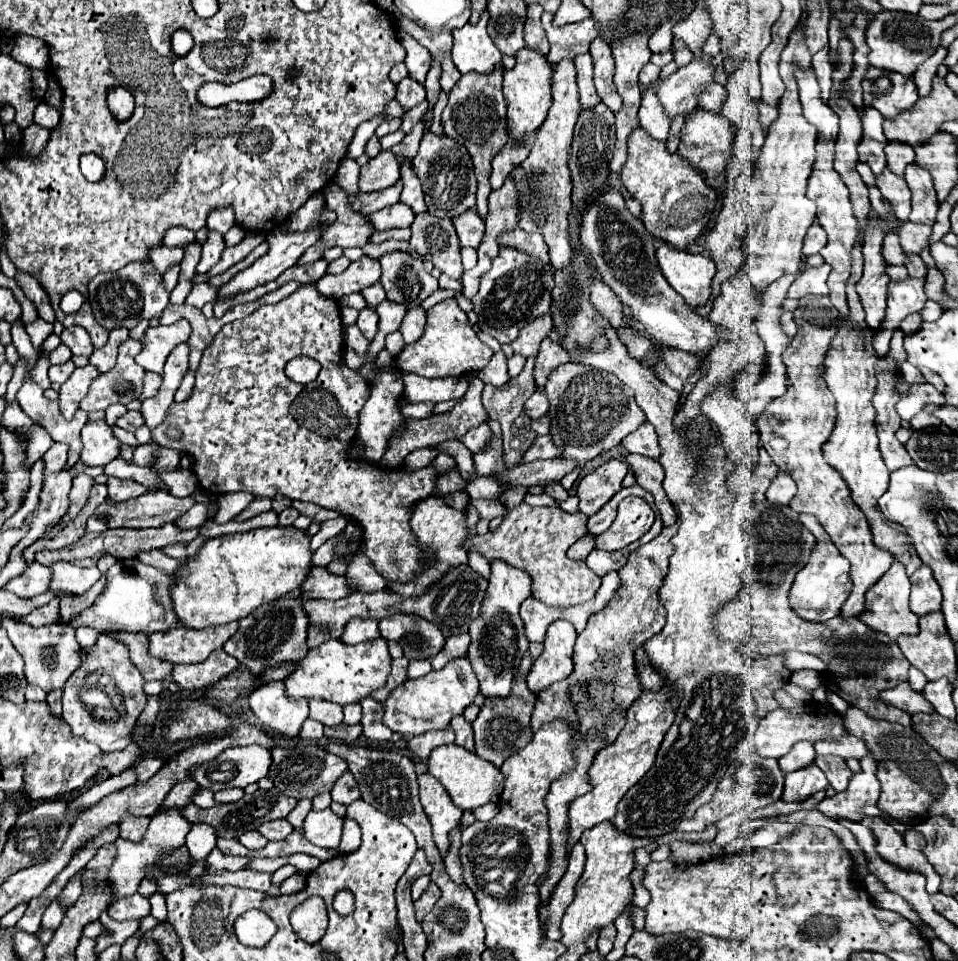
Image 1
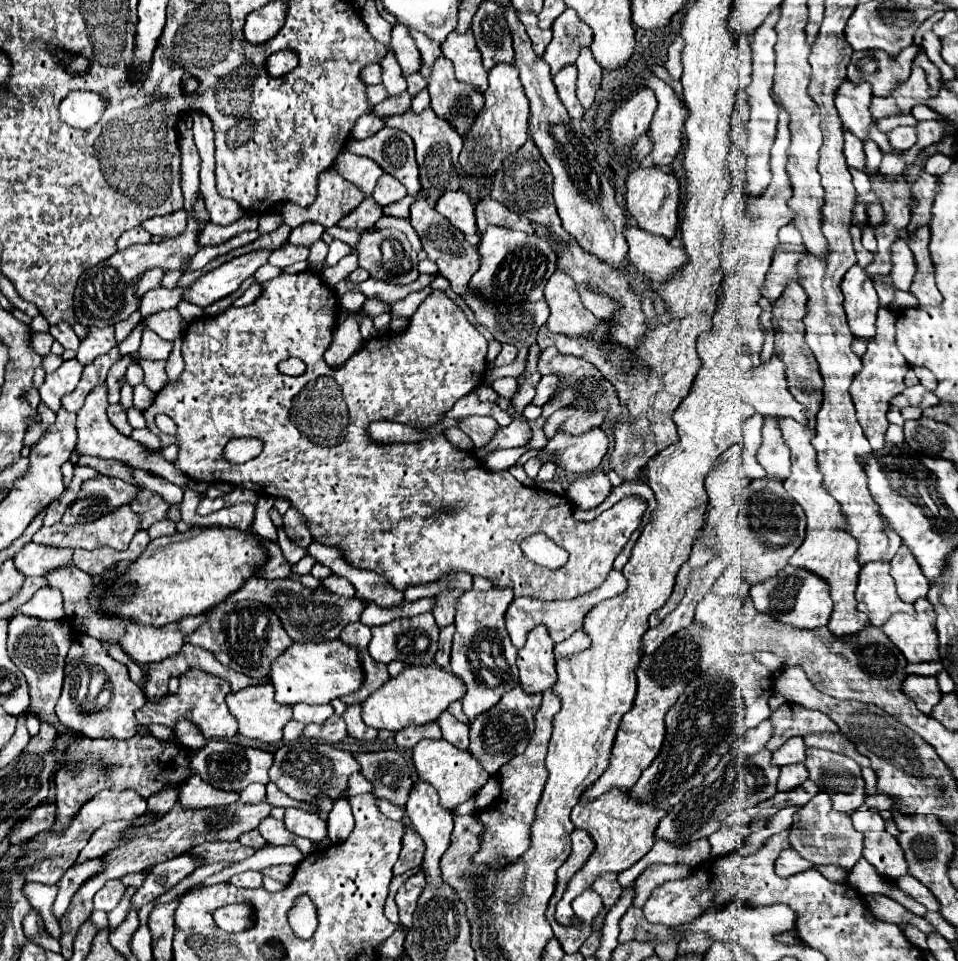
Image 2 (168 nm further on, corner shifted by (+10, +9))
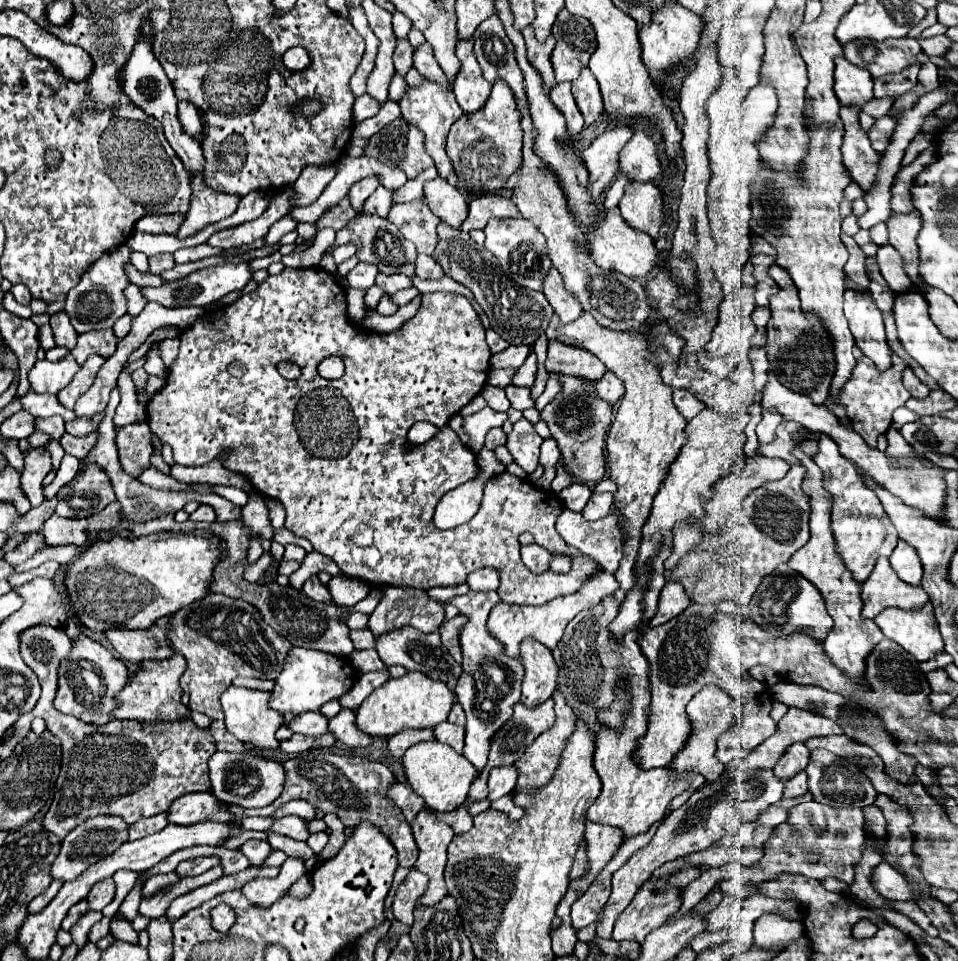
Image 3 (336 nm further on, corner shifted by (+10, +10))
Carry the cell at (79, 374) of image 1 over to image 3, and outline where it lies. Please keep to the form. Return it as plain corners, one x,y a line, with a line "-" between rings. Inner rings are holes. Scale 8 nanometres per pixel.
66,354
58,362
48,362
48,360
36,360
34,368
28,372
28,380
34,392
50,392
58,394
62,388
66,388
74,374
80,370
76,360

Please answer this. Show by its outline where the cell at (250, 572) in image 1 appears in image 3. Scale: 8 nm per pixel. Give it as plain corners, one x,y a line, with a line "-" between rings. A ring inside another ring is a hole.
148,534
140,538
110,536
108,540
94,540
70,564
64,566
64,584
76,618
92,632
106,630
142,630
152,626
160,616
170,616
176,610
204,598
208,594
208,578
218,562
220,542
216,536
196,534

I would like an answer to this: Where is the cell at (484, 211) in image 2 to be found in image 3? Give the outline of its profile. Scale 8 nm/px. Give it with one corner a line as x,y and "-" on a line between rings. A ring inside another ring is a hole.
484,194
470,202
468,216
462,222
460,230
464,232
470,232
474,228
484,230
490,218
516,218
516,214
518,214
518,208
509,198
498,194

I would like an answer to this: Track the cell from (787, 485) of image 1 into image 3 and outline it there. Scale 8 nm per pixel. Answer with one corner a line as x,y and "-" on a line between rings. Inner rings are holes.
762,410
762,420
760,420
760,424
756,426
756,434
758,434
760,444
768,444
768,442
774,440
776,428
778,428
778,424
780,424
782,420
784,420
784,418
782,418
776,410

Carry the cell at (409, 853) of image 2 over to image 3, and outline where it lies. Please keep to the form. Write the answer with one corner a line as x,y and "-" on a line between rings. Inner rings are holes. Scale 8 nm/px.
308,750
304,754
298,754
296,758
290,758
284,762
284,772
286,772
286,782
284,782
284,794
274,802
270,808
245,809
238,805
230,804
230,809
239,820
252,816
267,817
284,802
302,798
322,810
324,814
334,812
340,816
340,820
346,826
358,826
360,822
370,822
374,824
388,840
394,844
398,852
398,864
404,868
414,868
418,850
416,842
412,842
412,830
410,824
406,822
402,810
388,798
388,788
396,784
396,776
380,762
370,762
364,758
352,758
352,756
336,756
328,750

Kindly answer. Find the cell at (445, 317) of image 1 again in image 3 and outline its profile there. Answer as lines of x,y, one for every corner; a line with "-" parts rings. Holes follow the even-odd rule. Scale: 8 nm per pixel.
284,268
282,274
278,276
268,276
254,292
250,294
244,294
238,302
230,304
230,306
222,306
222,308
216,308
216,310
208,310
194,326
186,328
182,334
180,334
180,352
178,352
178,358
176,362
168,368
168,378
166,378
166,386
160,390
160,394
152,396
150,402
146,404
146,412
148,412
148,424
152,428
152,432
168,446
172,446
174,450
174,460
176,464
182,464
182,466
204,466
212,460
216,460
220,456
220,452
224,450
230,450
226,454
226,458
222,460
222,466
232,470
232,472
238,472
238,474
244,474
250,484
260,490
266,498
274,498
278,502
282,502
282,506
286,508
286,528
290,532
294,532
296,536
302,536
306,540
310,540
310,544
314,546
316,552
332,558
338,568
342,570
344,576
350,576
350,578
360,578
372,586
404,586
404,588
420,588
420,590
428,590
428,588
434,588
434,586
454,586
454,584
462,584
466,582
466,576
470,572
474,572
476,568
482,568
482,566
494,566
498,572
500,572
500,588
498,588
498,594
500,594
500,600
508,602
508,604
544,604
544,602
550,602
558,596
564,596
564,594
572,594
580,588
580,584
584,584
584,580
588,580
592,574
596,574
596,570
600,570
598,562
592,562
592,558
580,554
578,550
572,550
572,546
568,546
560,534
556,534
556,528
554,528
554,522
562,510
562,504
560,500
552,494
552,492
546,492
546,490
538,490
536,486
528,484
526,480
520,480
508,472
500,474
496,478
496,484
494,480
490,480
484,488
484,498
482,498
482,504
480,504
480,510
478,514
462,524
462,526
456,526
452,530
438,530
432,522
432,514
436,510
436,504
438,500
458,488
460,484
472,480
476,474
478,474
478,466
476,466
476,456
470,448
466,448
460,438
456,436
456,432
452,432
448,428
448,420
458,414
474,396
480,394
480,390
484,388
486,384
486,378
488,378
488,370
490,370
490,348
486,344
486,330
478,318
478,314
474,312
472,304
468,302
468,298
464,298
462,294
452,294
452,292
430,292
430,294
422,294
422,302
420,302
420,308
416,312
414,318
410,318
402,328
394,330
394,332
388,332
388,334
378,334
378,332
368,332
368,330
362,330
362,328
356,328
348,316
346,316
346,290
338,284
338,280
322,270
322,268
-
330,354
342,354
342,360
346,364
346,372
340,380
324,380
316,366
320,360
324,360
326,356
-
280,360
288,360
288,362
294,362
300,366
302,370
302,376
298,380
284,380
278,370
276,370
276,364
-
414,422
430,422
434,426
440,428
440,432
428,440
426,444
420,444
420,446
414,446
412,450
406,450
406,444
408,444
408,430
-
522,532
530,532
534,536
534,542
540,544
542,548
546,548
550,554
554,556
570,556
572,560
572,568
570,572
562,574
562,572
544,572
544,574
532,574
520,560
520,542
518,542
518,536

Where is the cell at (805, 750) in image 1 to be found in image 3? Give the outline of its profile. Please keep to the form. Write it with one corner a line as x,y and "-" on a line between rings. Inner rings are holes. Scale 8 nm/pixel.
792,744
784,752
784,758
780,758
780,762
774,766
774,774
780,780
788,780
788,778
796,776
798,772
806,770
808,760
810,760
810,750
804,744

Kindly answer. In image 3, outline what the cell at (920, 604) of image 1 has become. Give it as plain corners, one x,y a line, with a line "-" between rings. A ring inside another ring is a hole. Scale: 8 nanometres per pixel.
898,542
896,550
890,556
890,564
900,580
904,580
912,586
920,586
922,566
920,566
920,558
918,558
916,550
912,550
912,546
908,546
906,542

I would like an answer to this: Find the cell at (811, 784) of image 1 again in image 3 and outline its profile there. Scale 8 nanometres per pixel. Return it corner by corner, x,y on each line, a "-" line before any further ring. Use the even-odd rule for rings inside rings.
800,772
796,774
794,778
786,780
786,790
784,790
784,798
796,798
796,796
802,796
808,792
808,786
806,786
806,774

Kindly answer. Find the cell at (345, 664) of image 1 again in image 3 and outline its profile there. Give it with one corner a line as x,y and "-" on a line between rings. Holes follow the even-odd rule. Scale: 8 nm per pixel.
294,648
284,662
284,670
276,678
268,706
282,714
284,712
302,714
302,712
318,710
328,700
340,698
342,694
346,694
352,688
354,680
356,680
356,670
352,668
350,660
336,658
332,654
324,654
318,650

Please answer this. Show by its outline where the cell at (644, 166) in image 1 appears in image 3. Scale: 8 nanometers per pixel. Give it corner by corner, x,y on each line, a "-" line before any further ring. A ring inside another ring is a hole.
630,182
618,208
632,228
650,234
654,240
660,236
664,206
654,182

